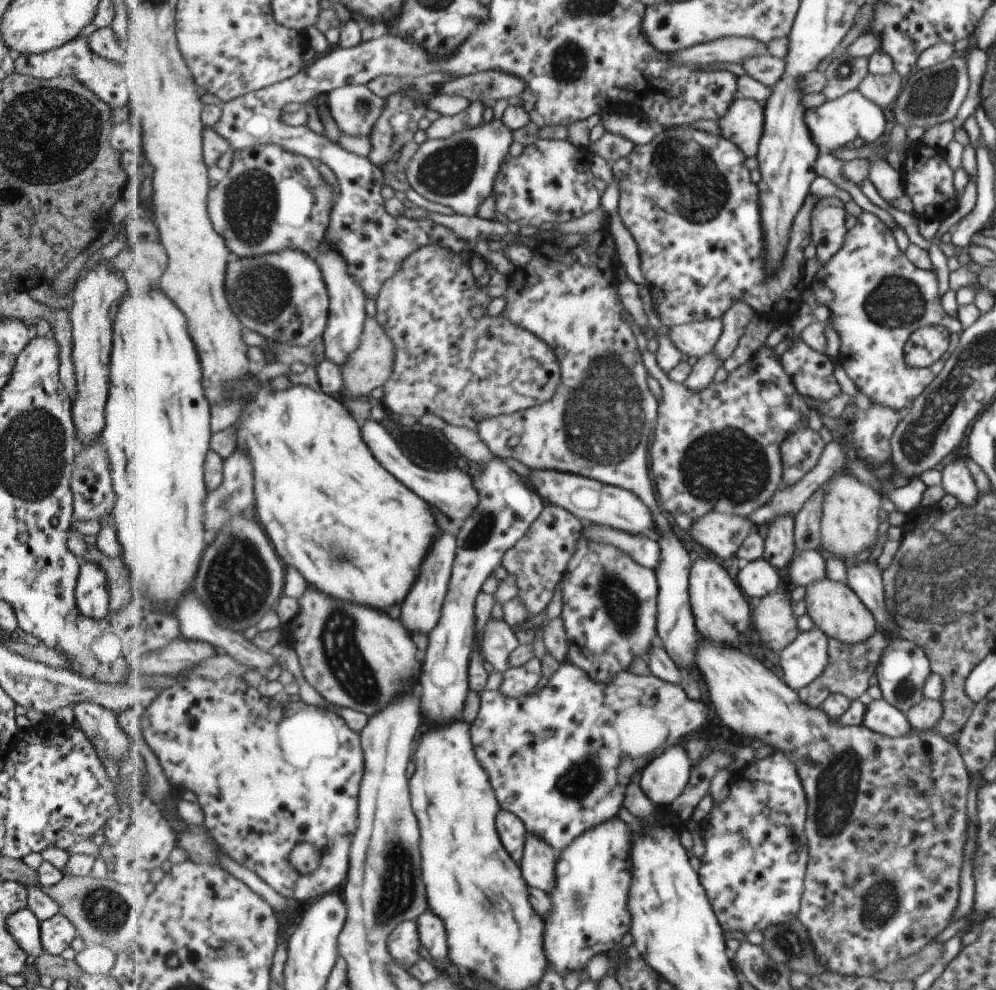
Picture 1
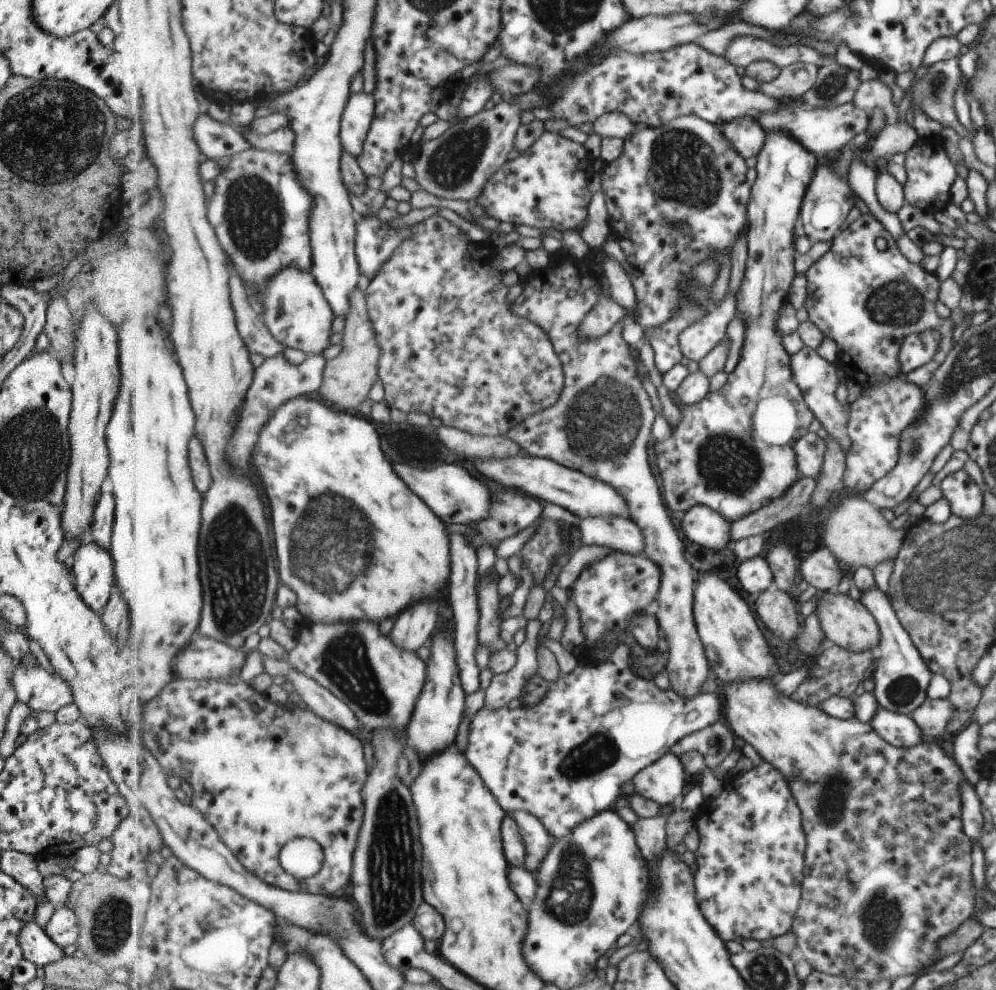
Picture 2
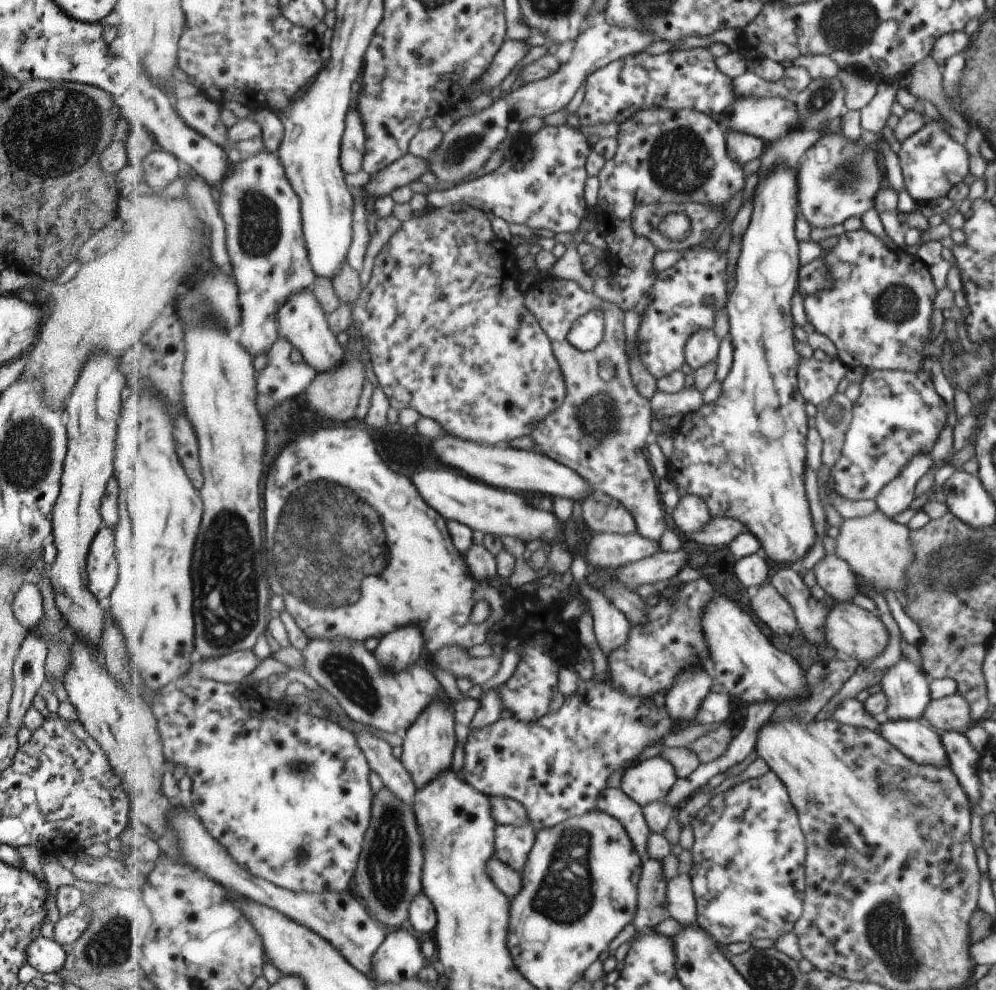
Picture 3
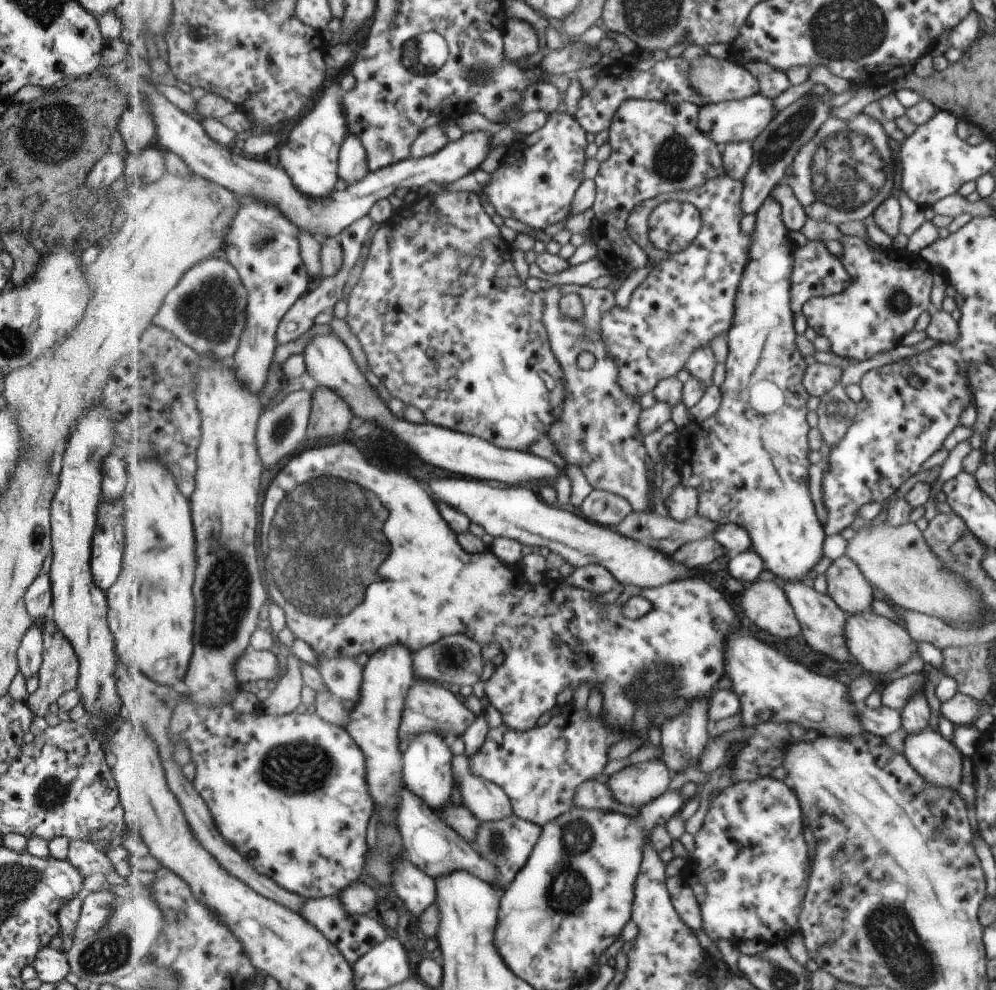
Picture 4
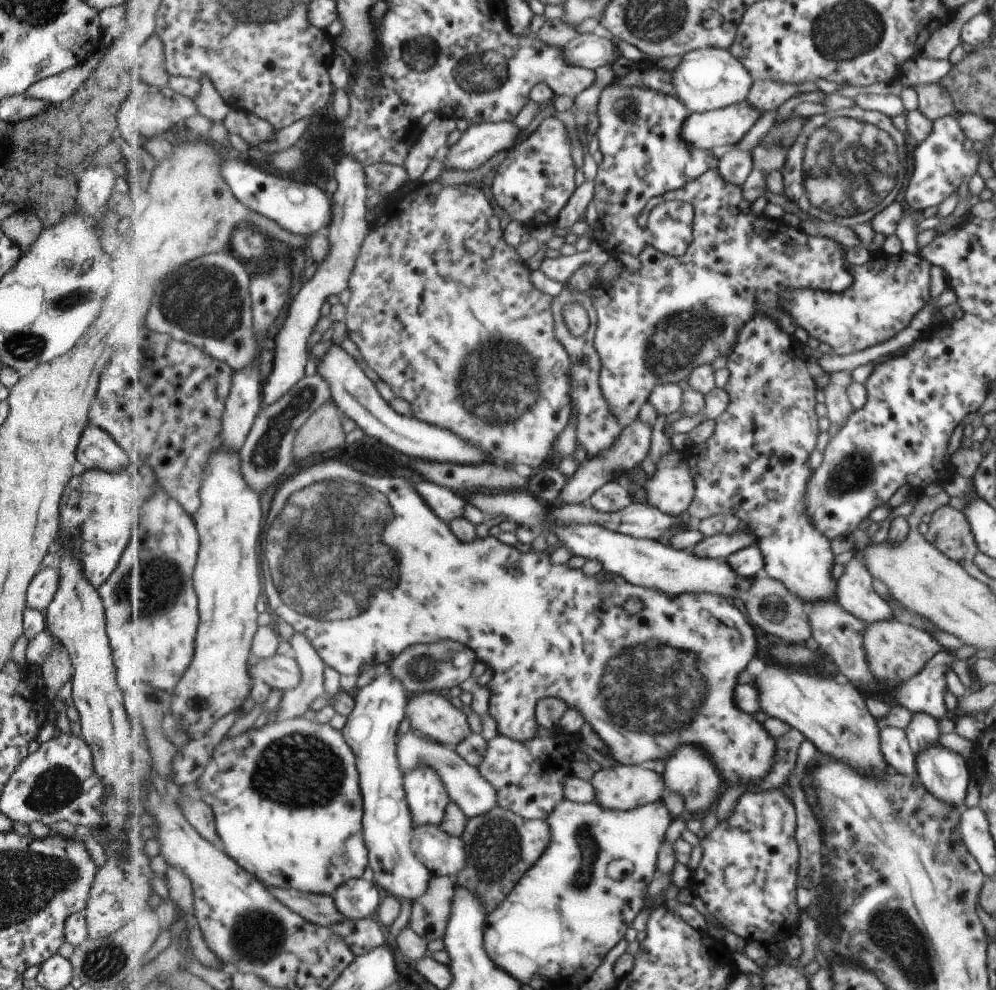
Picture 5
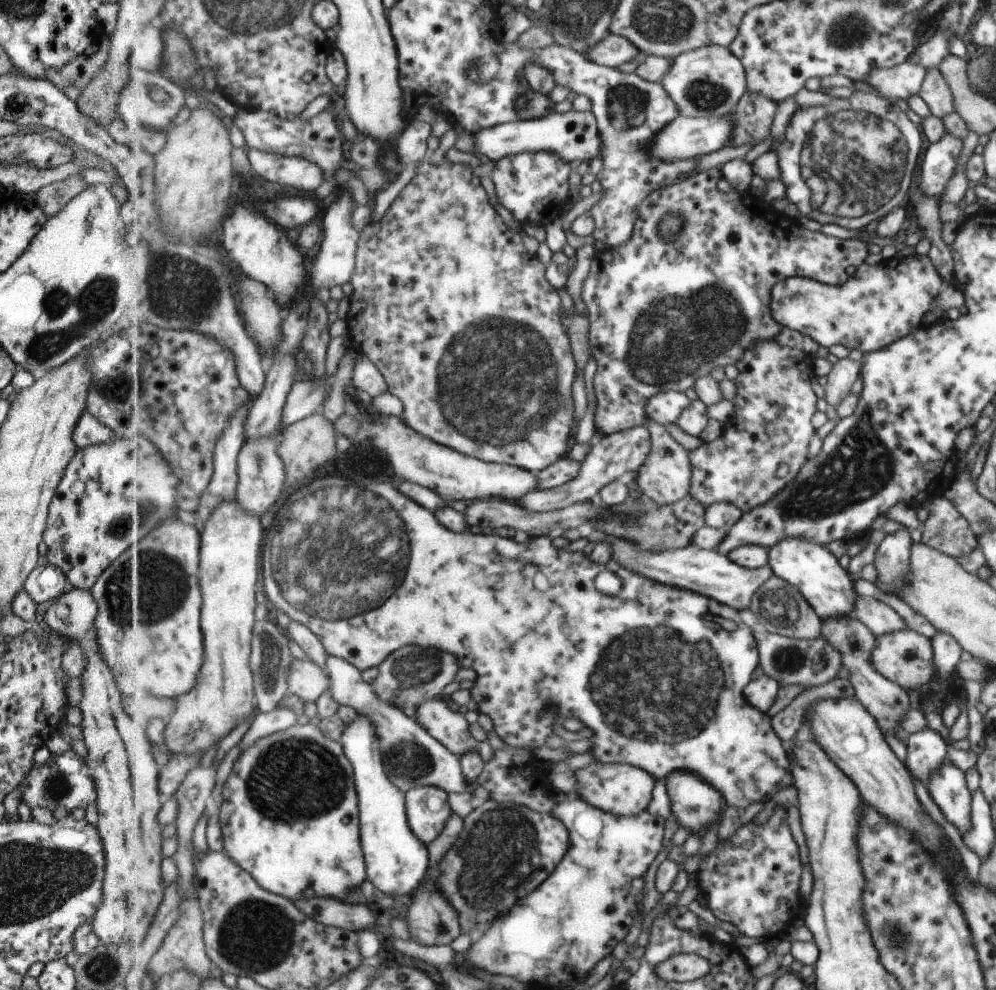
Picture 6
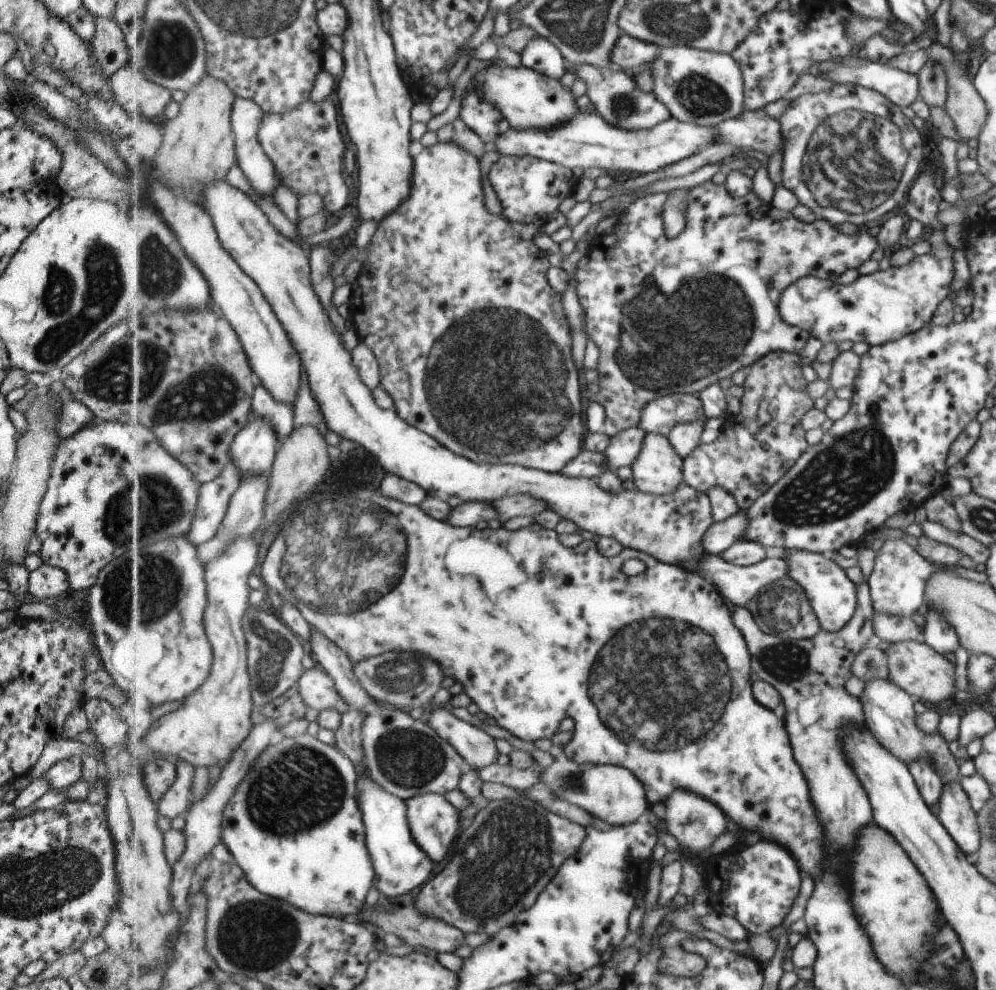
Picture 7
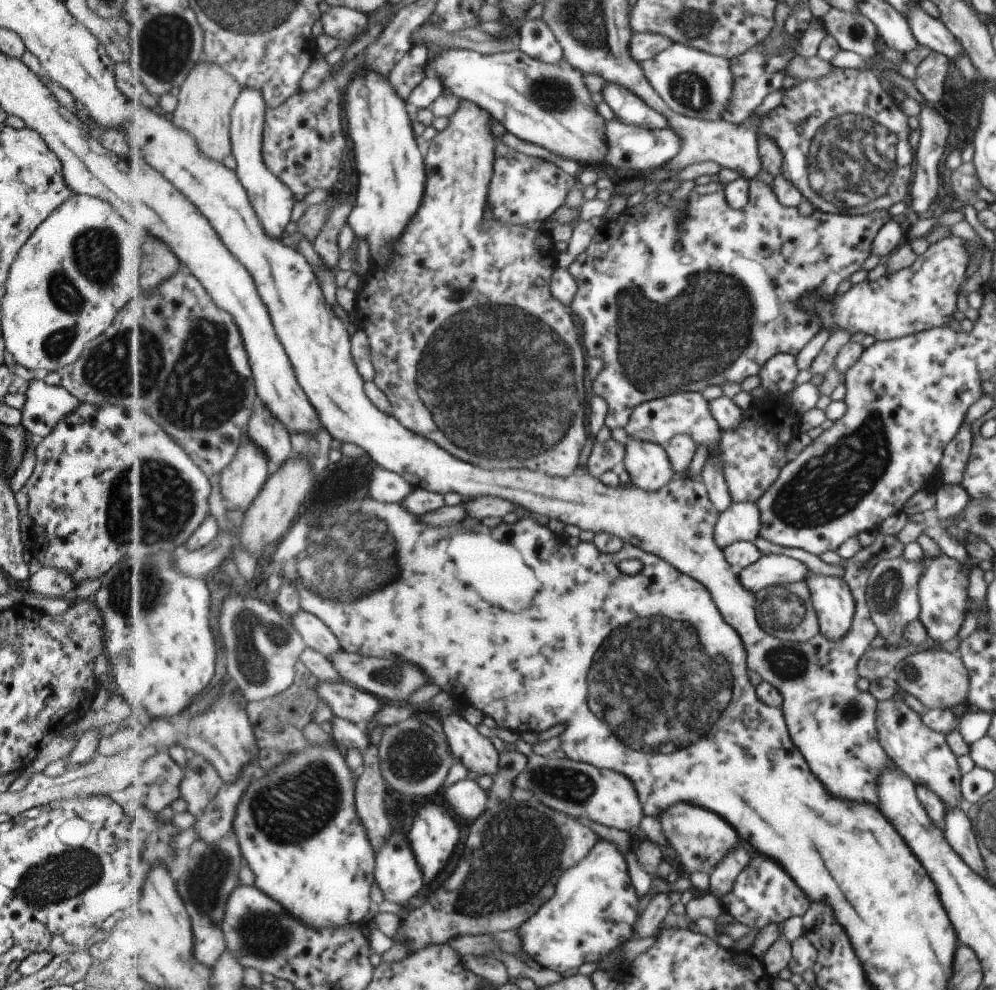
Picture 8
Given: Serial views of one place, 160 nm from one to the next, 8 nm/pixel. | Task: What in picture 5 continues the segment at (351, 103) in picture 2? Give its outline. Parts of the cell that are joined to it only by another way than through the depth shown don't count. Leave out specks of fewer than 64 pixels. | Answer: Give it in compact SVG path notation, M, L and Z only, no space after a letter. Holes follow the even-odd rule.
M345 156L334 168L334 177L338 182L337 192L332 196L334 218L327 228L330 240L330 251L318 265L315 274L301 287L294 296L288 308L288 315L282 329L275 336L275 353L273 367L268 381L263 387L262 408L266 409L285 396L302 378L305 378L305 368L311 355L307 350L309 336L318 329L321 316L321 306L329 296L341 294L350 286L350 278L357 267L364 240L369 234L371 222L367 222L367 200L370 189L364 166L354 158Z

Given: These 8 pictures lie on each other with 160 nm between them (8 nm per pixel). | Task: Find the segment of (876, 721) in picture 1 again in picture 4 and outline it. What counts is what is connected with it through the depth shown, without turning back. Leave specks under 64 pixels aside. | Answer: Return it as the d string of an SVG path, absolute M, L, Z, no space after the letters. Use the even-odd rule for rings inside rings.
M925 729L906 735L902 754L924 781L935 787L958 789L961 754L940 733Z

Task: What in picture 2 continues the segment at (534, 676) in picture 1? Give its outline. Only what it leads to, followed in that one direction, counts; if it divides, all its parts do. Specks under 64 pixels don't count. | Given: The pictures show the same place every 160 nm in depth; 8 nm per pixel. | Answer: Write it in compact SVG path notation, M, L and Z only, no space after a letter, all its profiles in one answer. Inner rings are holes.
M538 617L527 622L525 640L517 648L517 664L508 673L493 676L490 685L485 689L487 708L502 709L522 696L528 680L538 672L537 638L541 634L541 628L543 624Z

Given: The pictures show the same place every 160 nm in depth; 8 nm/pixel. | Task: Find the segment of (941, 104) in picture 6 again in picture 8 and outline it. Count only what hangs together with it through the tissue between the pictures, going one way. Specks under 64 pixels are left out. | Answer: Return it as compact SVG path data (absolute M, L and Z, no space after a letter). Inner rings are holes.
M931 52L927 58L918 61L917 76L913 80L914 87L925 101L937 102L941 98L943 81L947 74L949 60L941 53Z

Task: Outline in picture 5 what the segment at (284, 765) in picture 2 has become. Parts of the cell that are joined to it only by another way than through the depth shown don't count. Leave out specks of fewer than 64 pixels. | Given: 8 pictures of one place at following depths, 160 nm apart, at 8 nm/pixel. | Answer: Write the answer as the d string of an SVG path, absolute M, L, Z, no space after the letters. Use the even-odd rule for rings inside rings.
M311 715L288 721L267 722L263 730L249 729L238 739L229 739L227 736L215 749L212 761L205 774L200 778L200 790L203 800L211 805L216 816L218 836L222 847L228 855L234 857L244 869L254 874L267 886L282 889L297 889L304 893L332 895L342 884L351 879L361 879L363 872L369 866L370 850L366 845L363 832L364 802L362 786L359 780L357 757L341 730L336 730L331 724L320 724Z

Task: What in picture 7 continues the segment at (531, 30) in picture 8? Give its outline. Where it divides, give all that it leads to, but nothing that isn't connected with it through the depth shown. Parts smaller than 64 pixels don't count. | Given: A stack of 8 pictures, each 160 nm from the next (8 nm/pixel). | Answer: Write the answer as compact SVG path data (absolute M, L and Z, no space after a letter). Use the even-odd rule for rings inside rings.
M540 35L529 42L529 46L525 48L521 57L522 65L535 72L545 74L555 80L566 76L568 70L566 58L562 56L555 44Z

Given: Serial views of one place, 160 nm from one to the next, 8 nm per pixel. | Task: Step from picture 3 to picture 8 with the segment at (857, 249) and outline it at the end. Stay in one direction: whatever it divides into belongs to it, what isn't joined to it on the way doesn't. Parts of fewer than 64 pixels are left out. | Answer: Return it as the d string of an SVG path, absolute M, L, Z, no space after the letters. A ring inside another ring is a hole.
M953 235L928 245L907 268L884 274L874 281L851 285L841 296L823 298L810 293L800 300L804 311L815 313L825 328L864 332L878 340L896 339L919 331L947 326L955 312L959 284L964 282L967 244Z

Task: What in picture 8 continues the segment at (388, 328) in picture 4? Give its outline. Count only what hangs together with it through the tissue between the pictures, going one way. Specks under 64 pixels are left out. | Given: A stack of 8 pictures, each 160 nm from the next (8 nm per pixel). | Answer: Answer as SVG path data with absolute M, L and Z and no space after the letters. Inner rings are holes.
M461 99L459 110L451 116L451 126L447 126L443 132L438 132L430 141L426 155L427 194L423 196L422 208L419 208L407 226L407 231L395 242L391 264L372 270L361 279L354 322L355 326L370 338L372 358L377 370L374 382L389 398L391 415L397 417L406 428L421 436L427 436L460 460L485 469L529 468L552 477L568 477L579 472L583 451L587 446L591 447L594 441L590 427L591 403L587 404L584 399L585 392L591 392L592 388L587 388L587 391L581 388L581 385L590 382L587 363L591 357L588 356L583 335L580 334L580 328L576 327L570 308L557 300L552 292L551 283L555 269L559 266L560 252L554 247L555 240L551 232L545 228L533 230L525 225L501 224L496 219L489 222L485 220L485 208L489 204L490 185L496 162L495 146L498 144L494 133L491 132L491 118L491 114L479 108L475 102Z

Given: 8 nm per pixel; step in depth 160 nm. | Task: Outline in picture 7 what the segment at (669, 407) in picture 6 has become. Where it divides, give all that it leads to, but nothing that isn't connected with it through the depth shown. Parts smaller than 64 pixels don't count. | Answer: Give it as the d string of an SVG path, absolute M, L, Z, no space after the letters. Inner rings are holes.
M688 393L671 394L670 396L657 397L656 400L647 405L643 410L641 424L637 427L643 428L648 434L655 432L669 436L679 424L695 422L695 420L704 417L706 417L706 414L700 398Z

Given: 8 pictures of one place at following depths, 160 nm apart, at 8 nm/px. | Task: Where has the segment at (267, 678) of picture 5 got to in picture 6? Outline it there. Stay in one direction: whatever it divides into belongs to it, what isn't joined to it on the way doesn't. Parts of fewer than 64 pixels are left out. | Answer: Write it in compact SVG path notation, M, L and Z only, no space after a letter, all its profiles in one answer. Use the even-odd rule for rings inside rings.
M293 659L289 668L289 692L303 702L317 703L319 698L330 690L330 679L327 672L315 662L304 659Z

